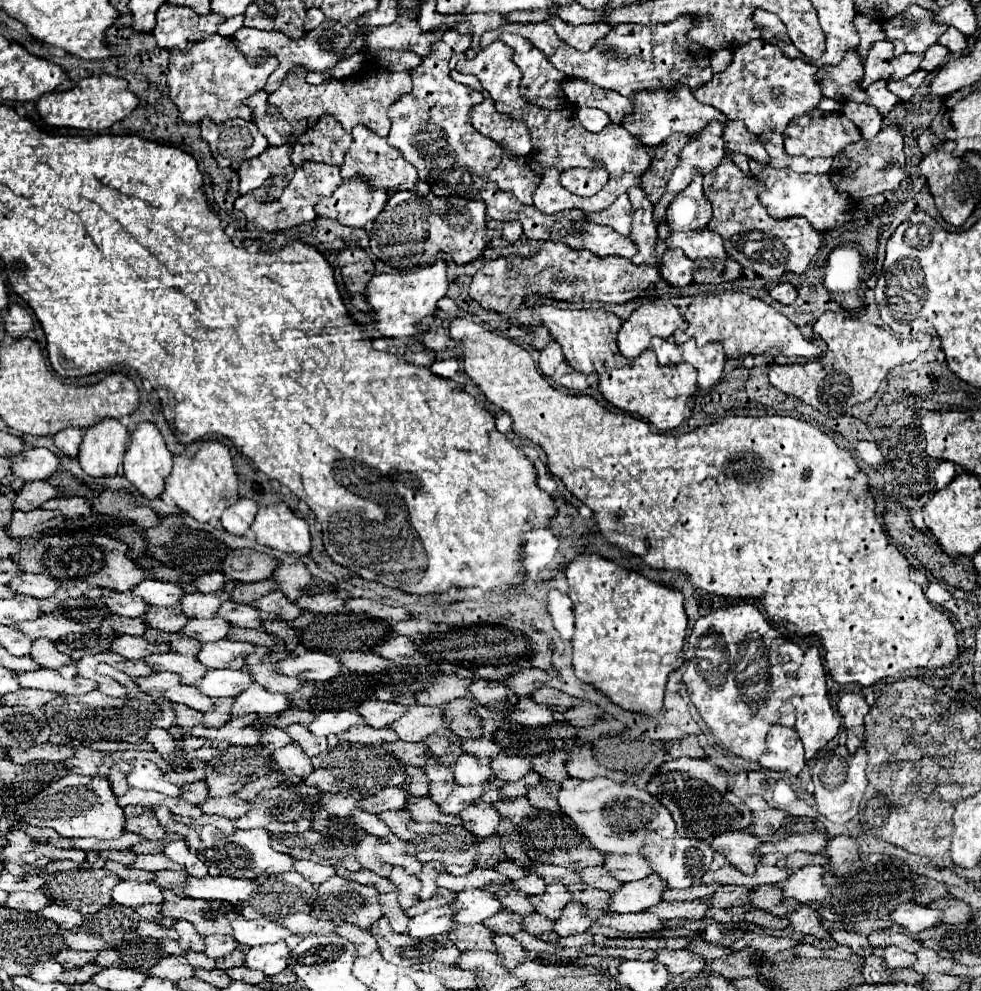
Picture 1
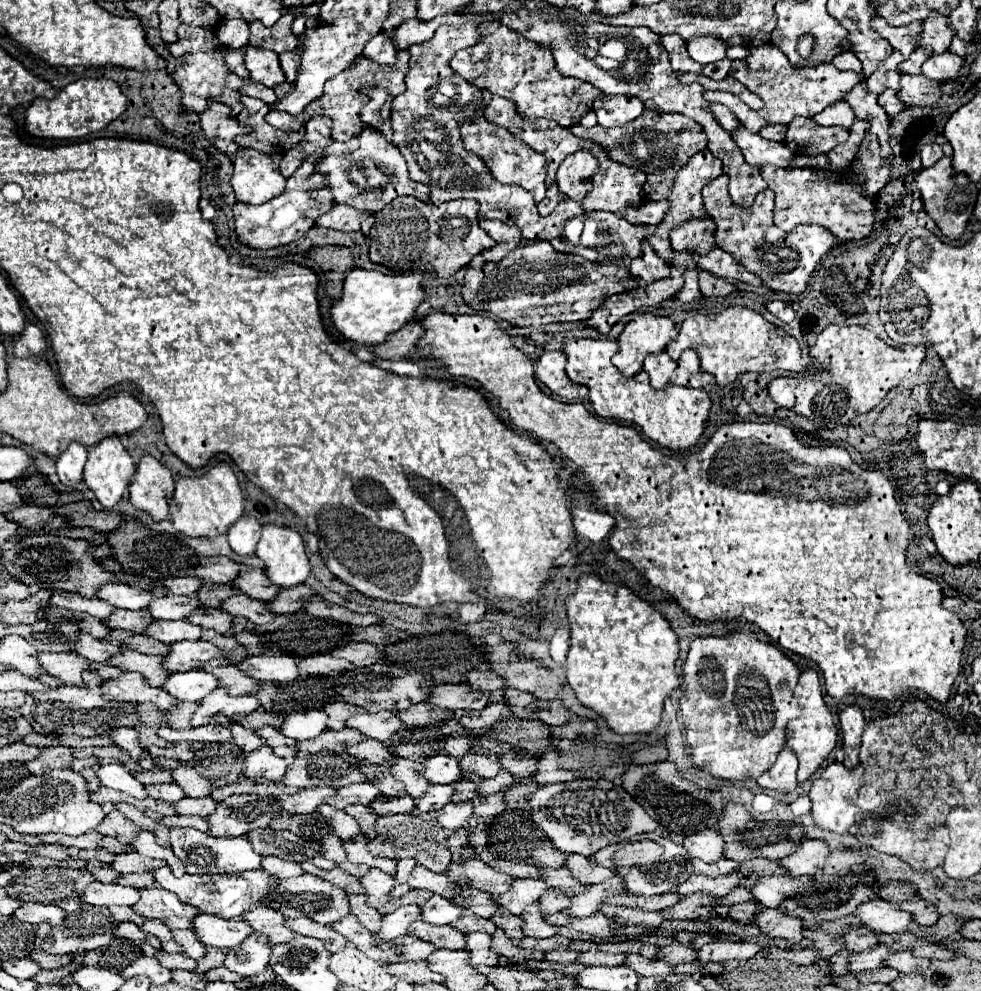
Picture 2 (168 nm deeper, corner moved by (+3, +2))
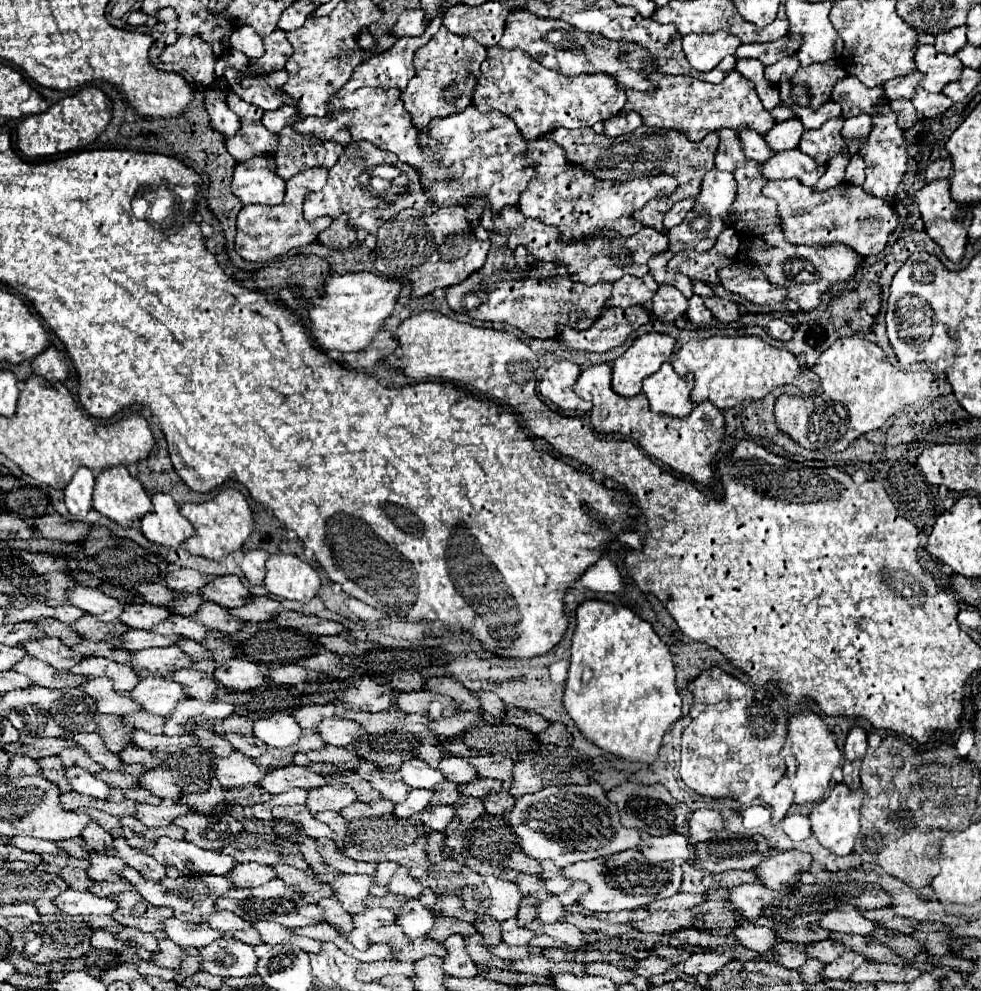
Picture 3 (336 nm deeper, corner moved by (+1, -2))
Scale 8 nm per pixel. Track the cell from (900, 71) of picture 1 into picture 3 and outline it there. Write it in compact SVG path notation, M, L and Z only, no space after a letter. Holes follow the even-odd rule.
M919 46L915 54L915 64L917 70L923 74L923 80L919 84L929 92L941 92L945 84L959 78L963 68L957 56L945 56L933 46Z

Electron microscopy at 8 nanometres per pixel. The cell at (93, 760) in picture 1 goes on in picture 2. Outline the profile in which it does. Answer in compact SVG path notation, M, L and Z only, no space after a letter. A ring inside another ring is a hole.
M55 746L55 748L45 748L39 758L29 760L23 766L31 774L45 774L45 772L55 770L55 768L67 768L71 764L71 760L73 760L71 748L67 748L67 746Z

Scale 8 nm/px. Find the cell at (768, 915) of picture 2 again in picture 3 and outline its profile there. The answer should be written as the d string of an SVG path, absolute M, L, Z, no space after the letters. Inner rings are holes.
M741 920L737 924L737 928L733 930L733 936L739 940L739 944L743 944L745 948L751 948L751 950L757 950L761 954L773 950L781 938L771 930L771 928L763 928L763 926L757 926L749 920Z

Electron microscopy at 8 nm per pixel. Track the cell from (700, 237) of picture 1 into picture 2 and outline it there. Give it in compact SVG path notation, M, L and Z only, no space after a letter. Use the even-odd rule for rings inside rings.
M713 248L713 252L709 252L707 256L695 256L693 254L693 258L695 258L695 262L697 262L699 268L703 268L703 270L719 276L719 278L747 282L747 284L753 284L757 288L763 286L763 282L761 282L759 276L747 272L743 266L739 266L735 262L735 258L729 252L725 252L721 248Z

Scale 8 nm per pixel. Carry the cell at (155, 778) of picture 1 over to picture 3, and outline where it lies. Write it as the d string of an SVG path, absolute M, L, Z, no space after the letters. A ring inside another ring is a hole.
M73 766L71 772L67 772L67 776L69 776L73 790L79 792L79 794L89 794L89 796L95 796L95 798L107 798L109 790L111 790L109 784L105 784L95 774L91 774L89 770L79 768L79 766Z

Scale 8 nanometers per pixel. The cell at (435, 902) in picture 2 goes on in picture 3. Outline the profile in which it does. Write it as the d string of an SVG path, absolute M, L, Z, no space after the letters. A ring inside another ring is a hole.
M409 900L399 912L397 912L397 924L401 924L403 932L409 938L419 938L425 936L433 924L435 924L437 916L435 912L431 912L429 908L425 908L419 900Z

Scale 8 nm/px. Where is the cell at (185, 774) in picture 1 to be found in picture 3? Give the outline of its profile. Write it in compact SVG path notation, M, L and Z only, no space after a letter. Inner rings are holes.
M131 764L119 772L107 772L107 770L99 772L99 776L101 780L109 782L113 788L133 788L133 786L139 786L139 780L145 772L147 770L141 764Z

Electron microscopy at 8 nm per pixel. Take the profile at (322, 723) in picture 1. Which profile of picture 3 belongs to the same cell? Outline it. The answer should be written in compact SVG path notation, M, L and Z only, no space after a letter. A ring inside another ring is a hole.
M277 712L269 718L257 720L253 726L253 734L269 746L285 748L299 742L299 738L303 736L303 728L291 714Z

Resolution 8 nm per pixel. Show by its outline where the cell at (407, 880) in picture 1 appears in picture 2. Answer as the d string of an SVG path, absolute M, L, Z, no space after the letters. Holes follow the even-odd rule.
M369 870L365 876L359 878L359 882L365 888L367 904L373 908L385 906L385 902L389 902L391 898L389 890L395 886L395 878L381 870Z

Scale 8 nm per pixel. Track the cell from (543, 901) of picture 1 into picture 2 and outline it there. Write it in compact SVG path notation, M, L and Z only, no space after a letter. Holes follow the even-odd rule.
M515 878L511 888L503 894L495 894L493 900L509 910L511 914L519 914L525 910L525 906L533 904L539 900L539 896L547 890L543 880L519 880Z

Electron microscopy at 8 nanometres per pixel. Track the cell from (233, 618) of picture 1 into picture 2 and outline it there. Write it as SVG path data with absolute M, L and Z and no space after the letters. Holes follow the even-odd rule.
M195 608L191 616L187 616L191 624L197 624L205 630L215 630L219 634L227 634L233 628L233 616L219 608Z

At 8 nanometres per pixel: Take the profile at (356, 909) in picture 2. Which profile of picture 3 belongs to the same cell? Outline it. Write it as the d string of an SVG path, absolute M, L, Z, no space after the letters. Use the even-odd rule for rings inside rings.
M323 898L319 902L323 908L325 908L325 922L341 928L343 932L353 932L355 924L353 924L353 916L349 912L345 912L343 906L339 906L341 902L335 900L335 898Z

